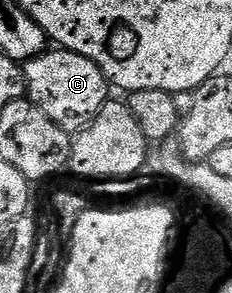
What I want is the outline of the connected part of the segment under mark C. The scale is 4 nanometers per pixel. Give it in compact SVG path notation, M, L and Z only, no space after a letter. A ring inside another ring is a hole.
M49 48L42 56L23 63L22 73L27 101L42 108L42 112L46 112L46 116L50 116L58 128L73 136L85 130L110 100L108 77L94 60L86 60L86 56L78 52Z

